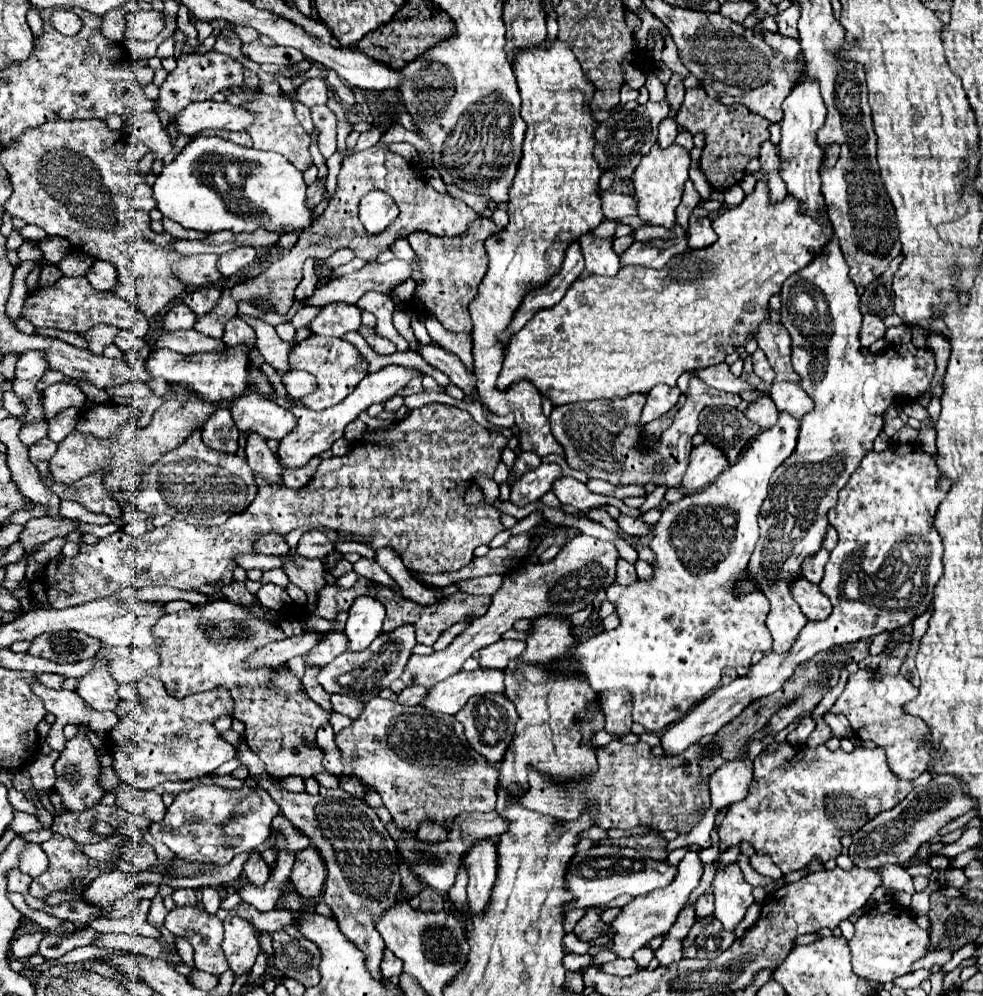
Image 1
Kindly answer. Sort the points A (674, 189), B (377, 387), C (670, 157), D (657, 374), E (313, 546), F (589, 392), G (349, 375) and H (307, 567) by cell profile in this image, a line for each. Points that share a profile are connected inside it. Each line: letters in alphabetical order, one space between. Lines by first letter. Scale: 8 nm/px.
A C
B
D F
E
G
H

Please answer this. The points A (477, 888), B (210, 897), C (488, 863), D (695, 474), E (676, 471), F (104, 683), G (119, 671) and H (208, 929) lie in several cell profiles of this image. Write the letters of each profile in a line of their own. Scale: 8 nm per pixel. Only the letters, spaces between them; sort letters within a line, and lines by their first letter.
A C
B
D
E
F
G
H

